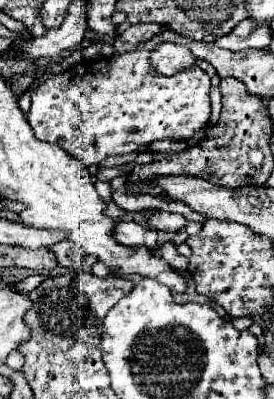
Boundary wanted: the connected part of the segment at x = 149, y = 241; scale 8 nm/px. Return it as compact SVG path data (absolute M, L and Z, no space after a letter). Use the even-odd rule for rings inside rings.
M123 220L117 222L117 228L113 230L113 238L119 244L125 244L127 248L145 246L145 248L153 250L157 244L157 232L155 230L143 228L137 222L123 222Z

